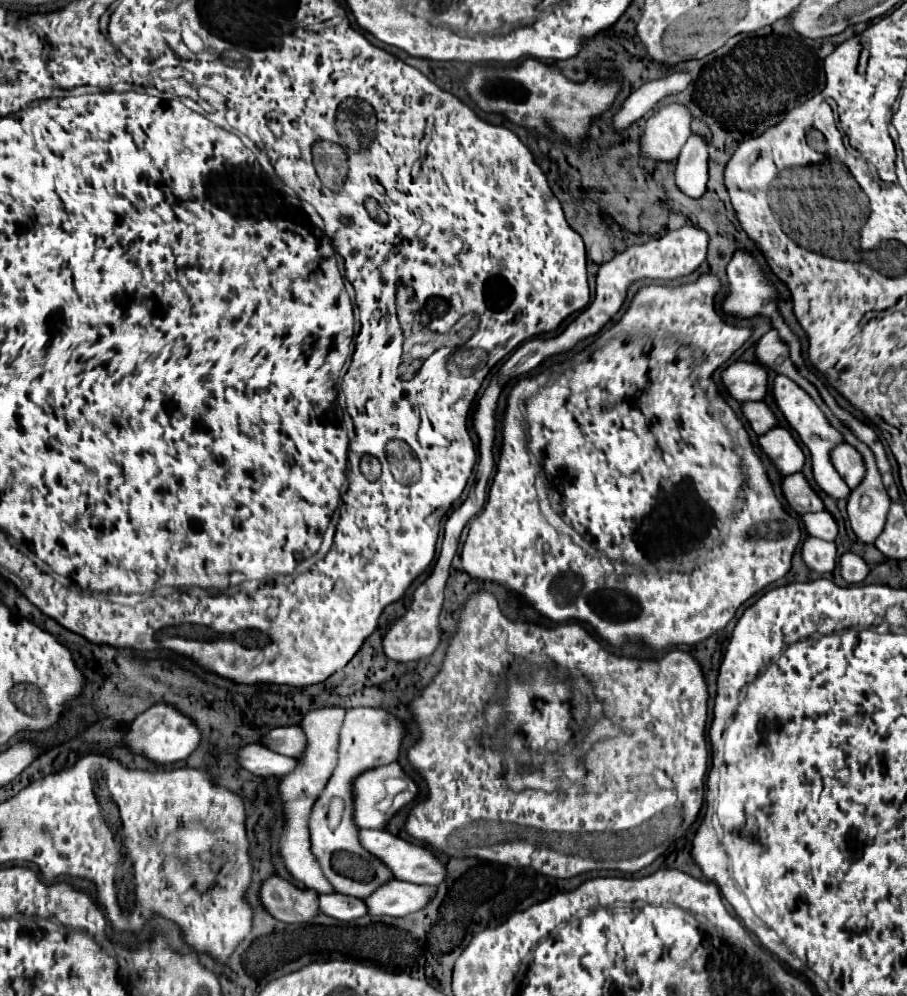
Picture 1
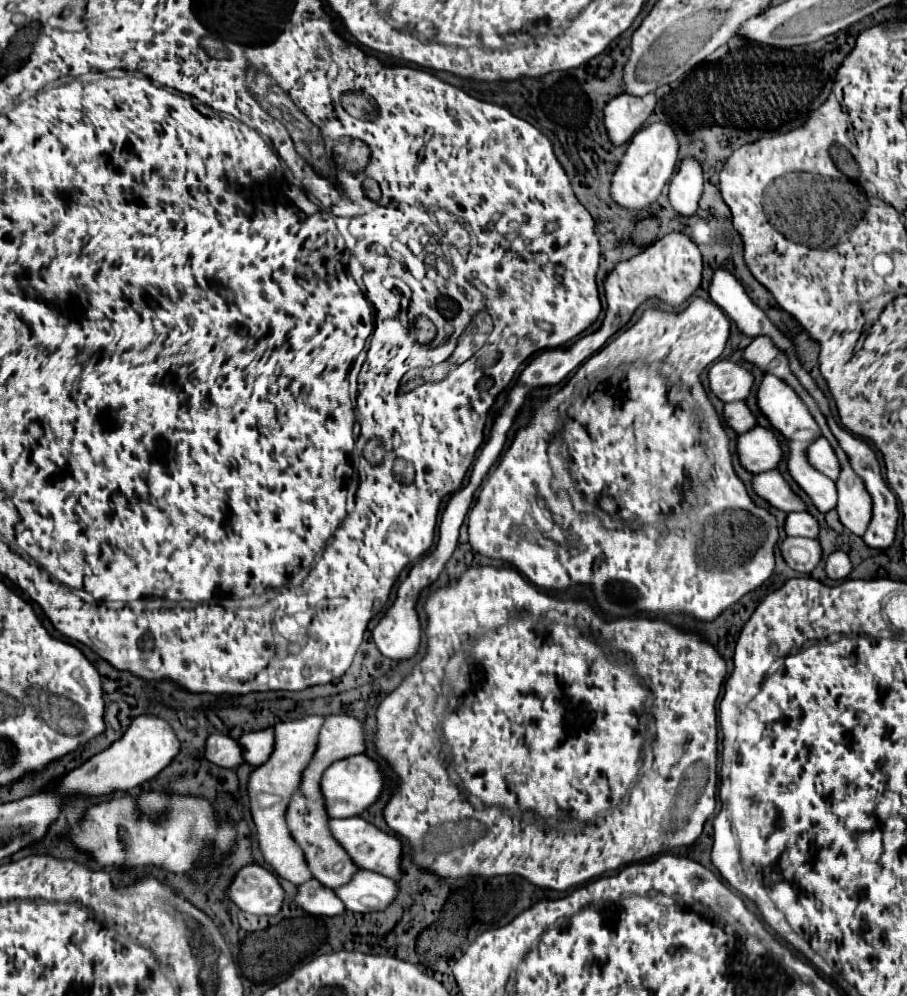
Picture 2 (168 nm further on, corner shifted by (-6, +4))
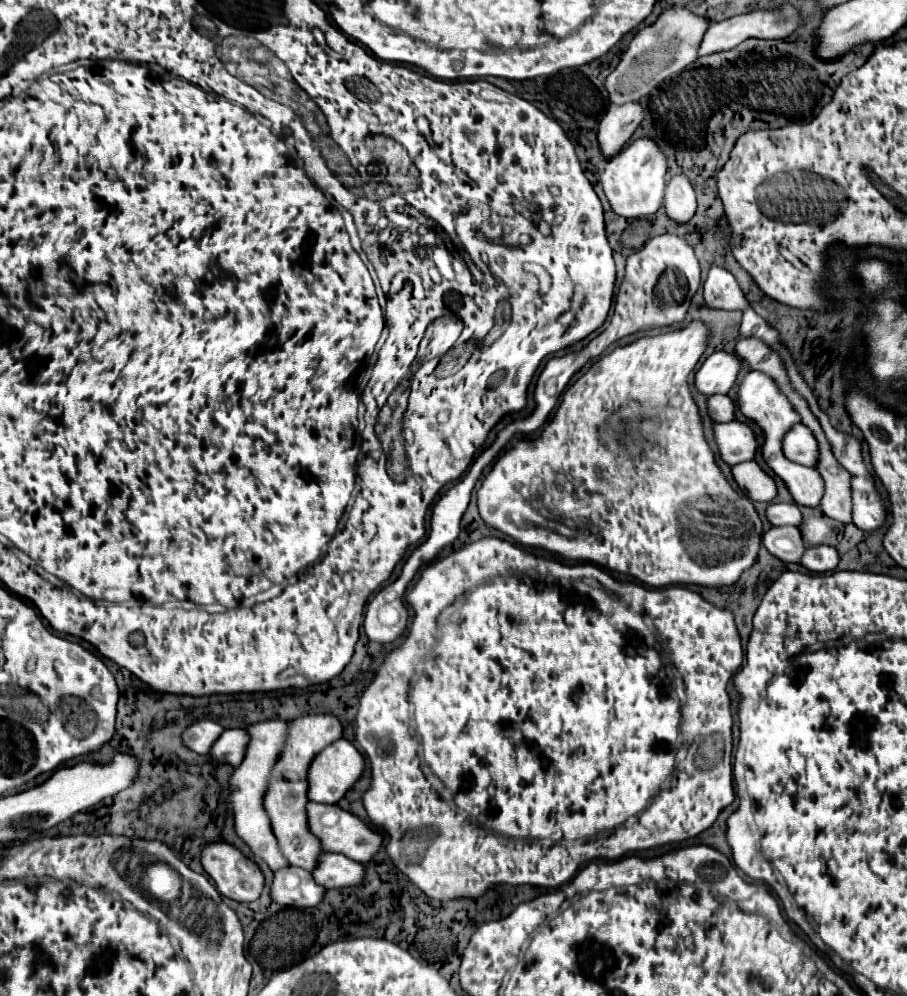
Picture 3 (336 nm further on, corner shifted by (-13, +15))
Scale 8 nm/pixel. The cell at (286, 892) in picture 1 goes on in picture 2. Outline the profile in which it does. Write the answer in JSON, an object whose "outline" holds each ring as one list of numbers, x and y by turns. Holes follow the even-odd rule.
{"outline":[[259,864,245,866,229,888,231,900,245,912,275,916,283,908,285,890,277,876]]}

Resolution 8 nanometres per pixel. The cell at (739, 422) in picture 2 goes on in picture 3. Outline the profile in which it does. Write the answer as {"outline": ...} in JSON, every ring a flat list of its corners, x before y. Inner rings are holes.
{"outline":[[712,395,708,399,708,415,712,421,718,421,718,423,726,423,726,421,732,421,734,419,734,401,726,395]]}

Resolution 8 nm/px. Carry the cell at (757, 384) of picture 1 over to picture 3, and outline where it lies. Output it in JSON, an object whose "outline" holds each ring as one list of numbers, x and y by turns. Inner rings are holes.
{"outline":[[716,351,696,371,694,387,702,395,728,393,738,377,738,371,740,371,740,361,736,355,730,355,726,351]]}

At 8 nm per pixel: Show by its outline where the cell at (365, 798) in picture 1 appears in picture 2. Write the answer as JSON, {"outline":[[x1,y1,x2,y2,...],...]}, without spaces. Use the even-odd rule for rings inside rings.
{"outline":[[365,754,349,756,345,760,339,760,337,764,331,764,321,780,321,788,325,792,325,800,327,800,327,808,329,808,329,816,331,818,361,816,369,806,373,806,381,798,385,784,387,784,387,778,381,772,379,762,365,756]]}

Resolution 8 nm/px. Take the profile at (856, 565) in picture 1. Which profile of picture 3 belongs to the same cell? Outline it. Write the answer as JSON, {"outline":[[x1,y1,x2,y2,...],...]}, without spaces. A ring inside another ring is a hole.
{"outline":[[828,545,808,547,800,559,800,565,806,567,808,571,814,571,814,573,826,573,826,571,836,569,838,553,834,547,828,547]]}

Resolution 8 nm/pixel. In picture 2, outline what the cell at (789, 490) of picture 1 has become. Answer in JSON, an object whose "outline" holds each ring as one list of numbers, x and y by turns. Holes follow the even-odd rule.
{"outline":[[777,470,763,472,753,478,753,490,763,496,771,506,783,510,783,512,797,512,807,510,807,504,791,490,785,476]]}

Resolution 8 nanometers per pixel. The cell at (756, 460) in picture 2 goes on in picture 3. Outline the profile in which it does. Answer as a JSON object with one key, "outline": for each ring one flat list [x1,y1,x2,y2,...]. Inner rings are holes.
{"outline":[[730,421,714,423,714,441,720,453,720,459,728,465,738,465,750,461,756,453,756,437,750,425]]}

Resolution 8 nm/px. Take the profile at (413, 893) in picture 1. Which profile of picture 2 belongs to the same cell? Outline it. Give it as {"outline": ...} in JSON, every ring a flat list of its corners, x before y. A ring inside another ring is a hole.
{"outline":[[365,872,357,874,353,882,345,884,345,888,337,888,335,894,343,900,347,910,351,912,377,912,389,908,389,904,395,902,401,888,393,878,379,876,377,872]]}

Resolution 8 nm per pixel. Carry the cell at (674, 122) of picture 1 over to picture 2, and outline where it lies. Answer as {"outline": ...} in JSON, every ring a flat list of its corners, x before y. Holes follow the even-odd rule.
{"outline":[[653,122,643,126,631,140,619,168,611,180,613,200,629,210,649,208,661,194,663,186,669,182,679,156,679,138,675,128,669,122]]}

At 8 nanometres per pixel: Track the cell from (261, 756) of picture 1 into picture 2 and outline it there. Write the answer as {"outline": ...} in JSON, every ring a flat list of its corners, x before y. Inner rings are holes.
{"outline":[[211,734,207,738,205,756,209,762,213,762,221,768,239,768,241,764,245,764,243,748,239,746,239,742,231,736,223,736,223,734]]}

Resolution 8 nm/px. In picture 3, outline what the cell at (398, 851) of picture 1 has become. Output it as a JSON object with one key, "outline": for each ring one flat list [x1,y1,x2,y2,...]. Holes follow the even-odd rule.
{"outline":[[308,803,306,805,306,823,310,833,320,841,322,849,328,853,342,853,348,859,366,863,370,861,380,849,382,849,382,841,384,835,380,835,378,831,374,831,368,823,360,821,358,817,354,817,352,813,340,809,338,805,320,805,320,803]]}

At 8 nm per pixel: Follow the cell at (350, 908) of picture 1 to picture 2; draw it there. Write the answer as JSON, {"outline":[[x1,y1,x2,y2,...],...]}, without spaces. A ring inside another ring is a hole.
{"outline":[[317,880,301,884,295,902,313,916,341,916,345,912,345,904,339,900,339,896]]}

